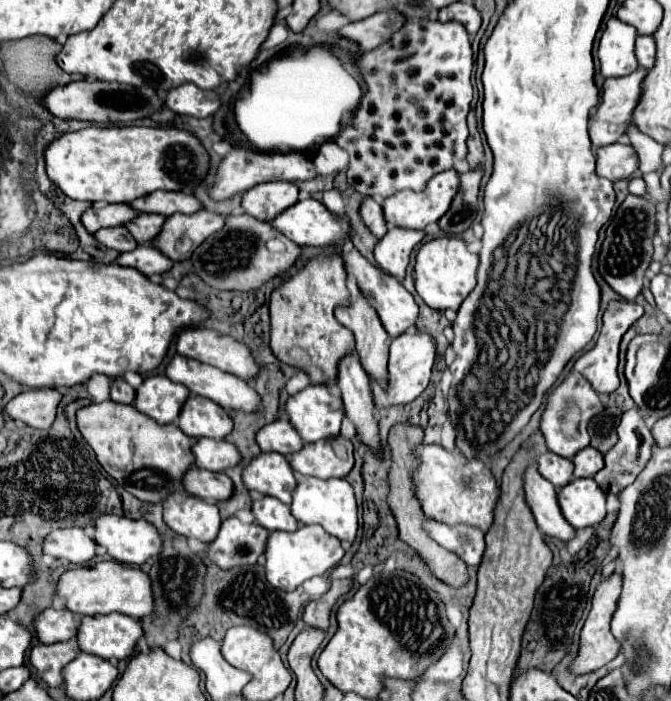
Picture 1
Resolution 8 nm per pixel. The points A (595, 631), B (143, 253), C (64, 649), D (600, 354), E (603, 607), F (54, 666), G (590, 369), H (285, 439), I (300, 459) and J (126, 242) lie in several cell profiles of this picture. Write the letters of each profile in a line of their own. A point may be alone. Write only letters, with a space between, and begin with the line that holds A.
A E
B
C F
D G
H
I
J

